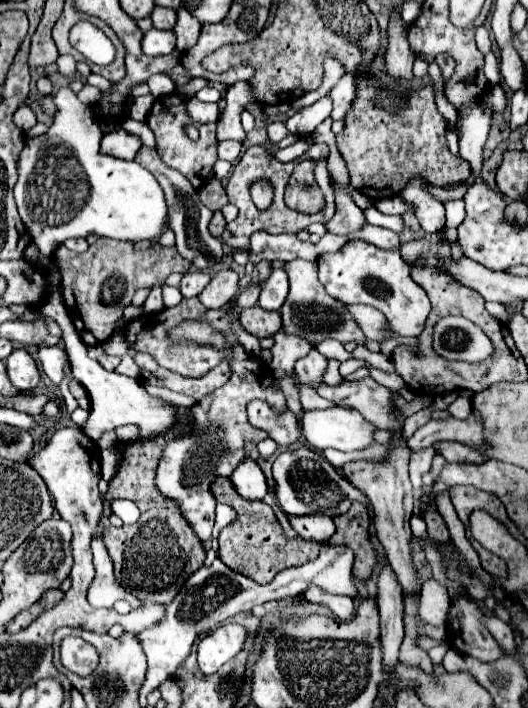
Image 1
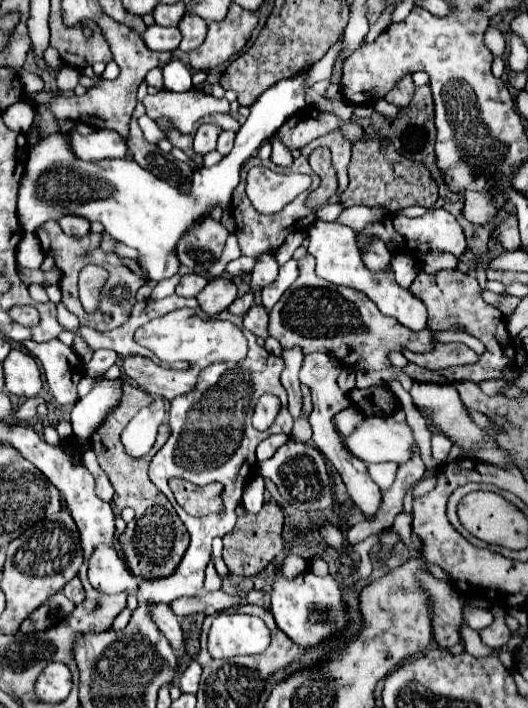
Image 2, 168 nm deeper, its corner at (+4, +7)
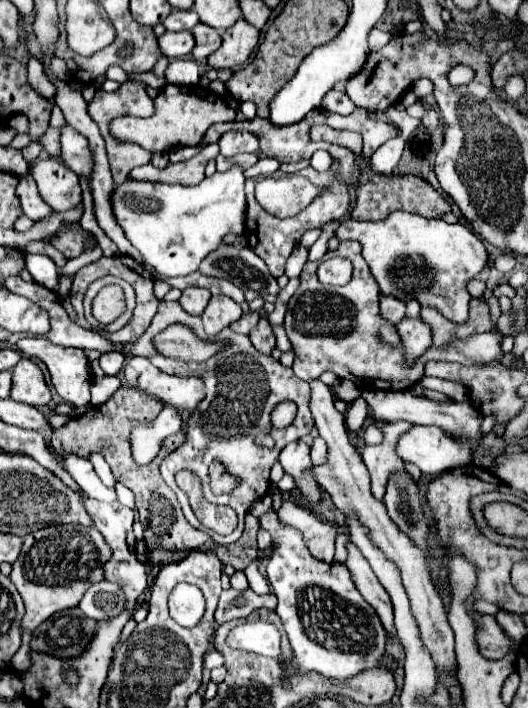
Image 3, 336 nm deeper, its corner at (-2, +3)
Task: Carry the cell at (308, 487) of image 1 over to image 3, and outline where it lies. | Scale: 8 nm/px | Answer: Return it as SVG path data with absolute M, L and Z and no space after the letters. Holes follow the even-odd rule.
M305 441L289 443L279 455L279 463L283 465L285 473L289 473L297 479L297 489L311 503L317 503L319 501L319 487L311 477L313 463L311 463L311 457L309 457L309 445Z

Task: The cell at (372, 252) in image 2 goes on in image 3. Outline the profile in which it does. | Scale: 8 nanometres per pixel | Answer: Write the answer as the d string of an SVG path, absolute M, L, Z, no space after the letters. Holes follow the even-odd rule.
M381 295L379 313L385 321L389 321L391 325L397 325L399 321L405 319L405 305L401 301L395 301L395 297L383 297Z

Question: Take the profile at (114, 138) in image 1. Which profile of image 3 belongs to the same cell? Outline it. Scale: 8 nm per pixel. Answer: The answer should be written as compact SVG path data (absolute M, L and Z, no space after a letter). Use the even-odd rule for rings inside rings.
M67 123L61 127L61 149L63 149L61 161L75 175L85 175L89 179L93 157L91 157L89 145L87 145L87 139Z

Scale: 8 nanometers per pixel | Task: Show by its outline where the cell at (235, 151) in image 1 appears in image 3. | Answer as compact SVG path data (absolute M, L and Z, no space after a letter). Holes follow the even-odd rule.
M229 131L221 135L219 147L225 157L233 157L237 153L255 153L259 151L259 139L249 131Z

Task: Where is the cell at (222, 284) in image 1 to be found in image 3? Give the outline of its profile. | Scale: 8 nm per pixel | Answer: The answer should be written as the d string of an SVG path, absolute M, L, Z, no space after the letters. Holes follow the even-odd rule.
M211 297L205 313L201 315L203 319L203 327L207 335L217 335L221 329L229 327L233 321L237 321L243 315L241 307L231 301L229 297Z

